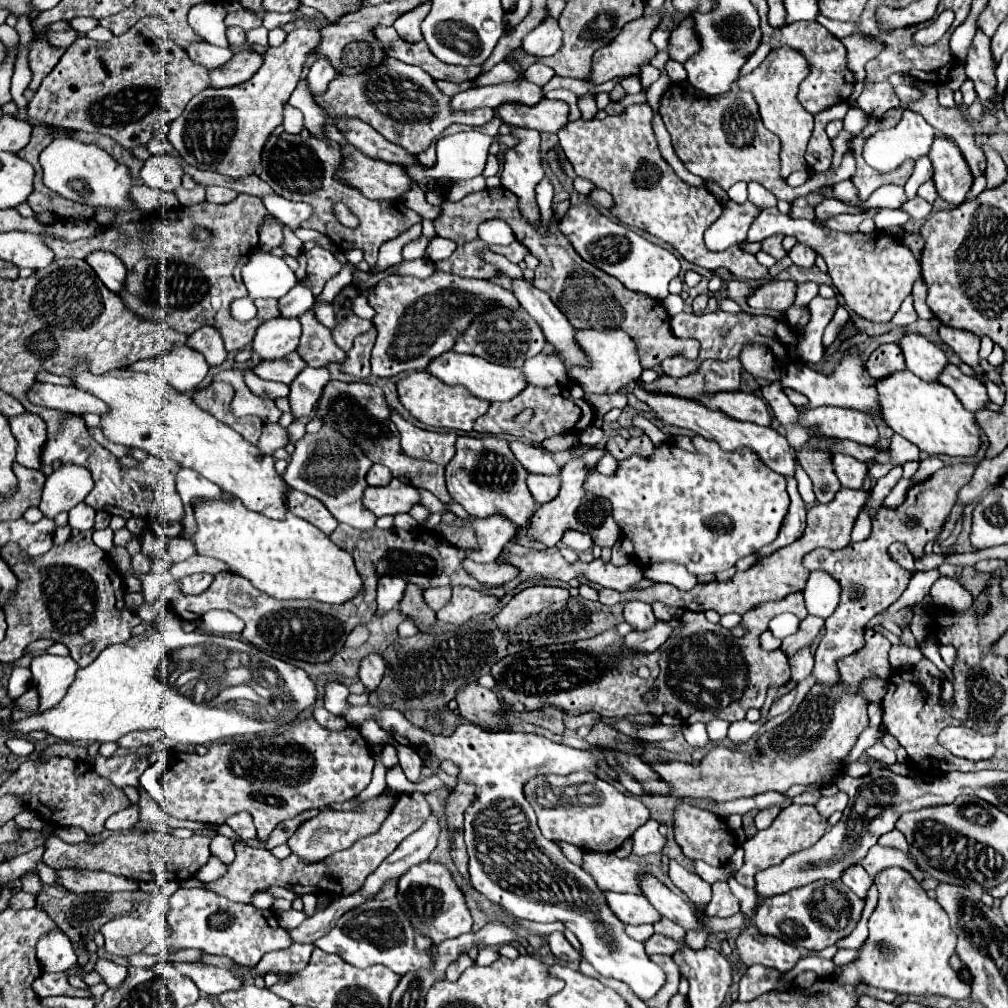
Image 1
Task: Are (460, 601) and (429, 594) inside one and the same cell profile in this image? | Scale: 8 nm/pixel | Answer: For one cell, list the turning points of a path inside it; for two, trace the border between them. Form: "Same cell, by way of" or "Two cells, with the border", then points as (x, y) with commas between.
Two cells, with the border (436, 612), (442, 609), (442, 607), (444, 607), (444, 605), (446, 605), (446, 603), (450, 601), (450, 597), (453, 593), (453, 588)

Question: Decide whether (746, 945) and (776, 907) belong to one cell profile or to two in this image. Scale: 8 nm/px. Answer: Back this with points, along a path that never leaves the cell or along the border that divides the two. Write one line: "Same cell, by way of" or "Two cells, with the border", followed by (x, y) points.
Two cells, with the border (753, 923), (762, 935), (775, 937), (776, 939), (780, 939), (780, 941), (784, 941), (785, 944), (793, 945), (794, 947), (802, 949), (803, 951)

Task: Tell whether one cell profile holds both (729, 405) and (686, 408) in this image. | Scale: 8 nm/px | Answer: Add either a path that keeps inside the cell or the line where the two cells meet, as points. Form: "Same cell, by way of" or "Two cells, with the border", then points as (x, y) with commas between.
Two cells, with the border (695, 400), (703, 408), (710, 409), (713, 412), (720, 412), (723, 416), (731, 417), (733, 420), (753, 423), (759, 426), (770, 426)

